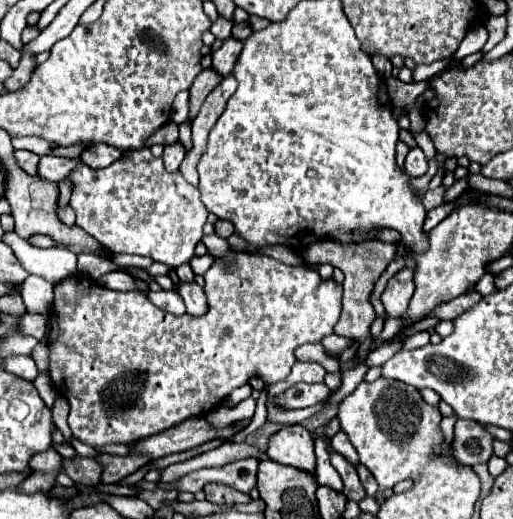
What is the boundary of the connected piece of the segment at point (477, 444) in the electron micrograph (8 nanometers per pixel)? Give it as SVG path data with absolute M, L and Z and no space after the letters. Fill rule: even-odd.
M457 420L453 454L461 464L475 466L479 462L487 462L493 454L491 442L493 436L481 424L473 424L473 420Z

